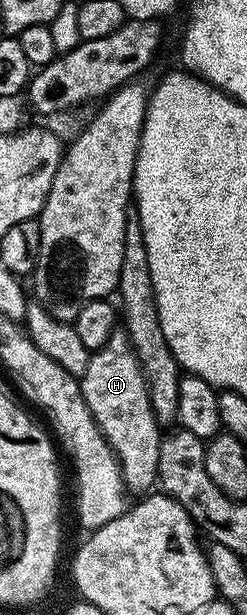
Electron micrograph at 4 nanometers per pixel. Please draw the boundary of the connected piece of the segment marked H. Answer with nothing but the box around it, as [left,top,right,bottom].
[78,330,162,494]

